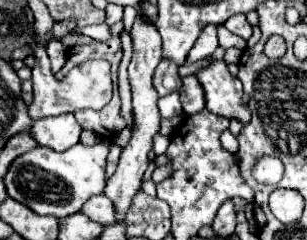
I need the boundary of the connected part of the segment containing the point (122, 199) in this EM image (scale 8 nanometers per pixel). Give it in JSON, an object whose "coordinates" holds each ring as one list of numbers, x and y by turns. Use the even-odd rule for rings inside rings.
{"coordinates":[[137,16,131,30,131,38,133,38,133,58,129,62,129,82,131,82,131,92,133,92,133,130,131,130,133,136,129,144,123,148,117,172,107,180,107,190,105,190,105,196,109,196,115,202,115,208,119,210,119,218,123,218,123,214,127,212,127,206,131,204,131,198,141,188,143,174,149,166,149,152,153,148,153,136,159,132,161,120,163,120,157,108,159,96,153,88,153,72,163,58,159,32,155,30,153,24,143,22,143,18]]}

